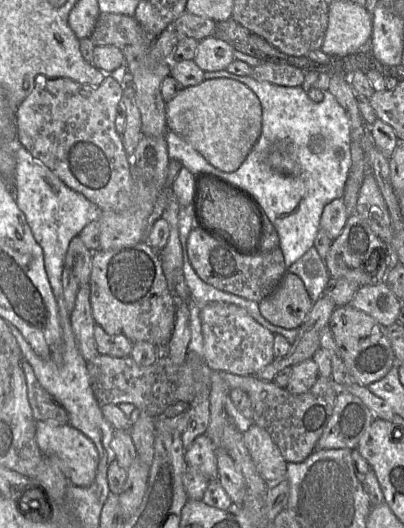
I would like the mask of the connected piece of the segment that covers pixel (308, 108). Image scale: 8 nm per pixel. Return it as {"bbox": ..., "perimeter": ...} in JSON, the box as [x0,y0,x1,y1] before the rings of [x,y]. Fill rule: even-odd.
{"bbox":[166,70,351,269],"perimeter":[[[228,70],[204,72],[204,80],[227,78],[249,87],[259,98],[262,106],[262,130],[252,150],[233,172],[222,172],[199,154],[188,142],[175,132],[166,133],[167,152],[170,159],[180,161],[183,168],[192,174],[199,171],[212,172],[228,179],[251,192],[260,203],[263,212],[274,226],[279,247],[284,256],[286,269],[309,250],[320,230],[320,218],[324,207],[331,201],[342,198],[349,171],[351,157],[351,125],[346,110],[336,97],[328,91],[334,72],[323,72],[313,87],[324,93],[321,102],[314,102],[302,86],[285,87],[270,82],[257,81],[250,76],[239,76]],[[280,143],[289,143],[295,150],[299,173],[295,176],[276,172],[267,163],[272,148]]]}

